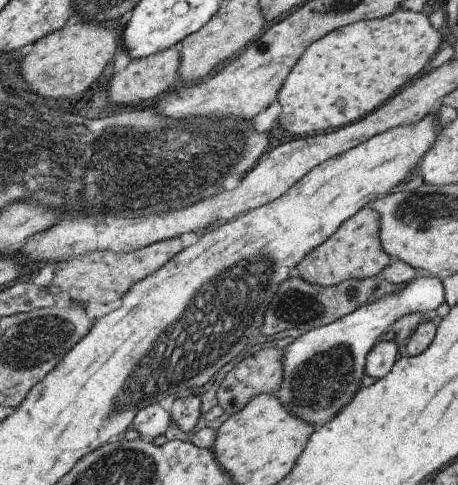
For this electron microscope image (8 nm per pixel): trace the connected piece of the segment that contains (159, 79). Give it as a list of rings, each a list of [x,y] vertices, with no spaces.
[[[178,45],[171,46],[167,50],[156,52],[148,57],[131,59],[125,70],[112,76],[110,80],[110,100],[122,105],[140,105],[142,102],[154,100],[156,96],[171,91],[179,84],[179,67],[181,62],[181,50]]]

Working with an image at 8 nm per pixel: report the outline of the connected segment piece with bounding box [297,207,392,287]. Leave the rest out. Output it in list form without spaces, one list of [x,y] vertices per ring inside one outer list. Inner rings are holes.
[[[363,207],[321,246],[314,248],[298,265],[301,278],[308,283],[330,287],[350,280],[365,280],[378,276],[392,262],[382,247],[379,231],[382,216],[373,209]]]

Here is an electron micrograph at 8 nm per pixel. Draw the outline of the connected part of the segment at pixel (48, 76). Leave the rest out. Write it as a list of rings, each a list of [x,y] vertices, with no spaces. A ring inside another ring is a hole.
[[[75,19],[29,47],[28,54],[22,60],[22,64],[20,64],[24,80],[28,82],[30,90],[40,94],[40,96],[48,96],[48,98],[68,98],[68,96],[74,96],[74,94],[90,88],[102,74],[105,66],[114,60],[116,49],[118,48],[117,43],[120,38],[120,29],[114,30],[114,28],[102,26],[101,23],[93,23],[92,21],[79,22]]]

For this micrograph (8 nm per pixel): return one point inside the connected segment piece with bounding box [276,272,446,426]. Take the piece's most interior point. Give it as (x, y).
(324, 368)

